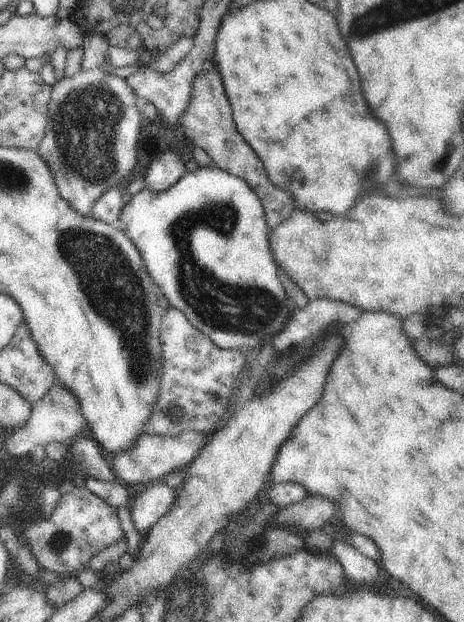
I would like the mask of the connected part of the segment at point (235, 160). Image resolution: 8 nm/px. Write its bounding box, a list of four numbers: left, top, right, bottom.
[179,66,295,229]

